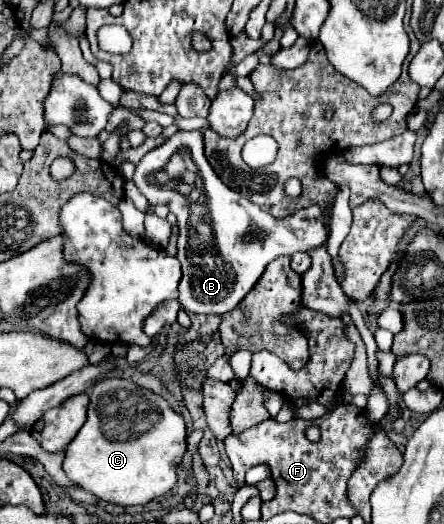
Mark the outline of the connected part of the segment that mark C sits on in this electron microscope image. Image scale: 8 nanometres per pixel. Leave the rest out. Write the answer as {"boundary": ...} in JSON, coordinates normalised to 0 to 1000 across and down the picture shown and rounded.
{"boundary":[[[273,721],[223,725],[209,737],[200,760],[205,767],[196,782],[196,805],[146,855],[142,897],[151,912],[223,954],[273,966],[331,962],[345,950],[376,943],[399,920],[399,882],[412,874],[421,855],[421,817],[412,794],[394,786],[372,760]]]}

